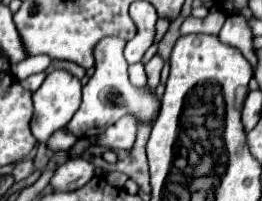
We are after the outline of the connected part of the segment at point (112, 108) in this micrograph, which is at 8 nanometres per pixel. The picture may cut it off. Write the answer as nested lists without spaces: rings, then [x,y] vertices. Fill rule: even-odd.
[[[106,37],[96,45],[96,63],[94,63],[94,75],[82,89],[82,105],[78,113],[72,117],[72,121],[66,125],[66,129],[74,137],[90,137],[100,135],[104,129],[114,125],[124,113],[132,113],[136,121],[152,121],[158,113],[160,99],[148,89],[136,89],[128,81],[128,63],[124,59],[124,45],[126,41],[116,37]]]

